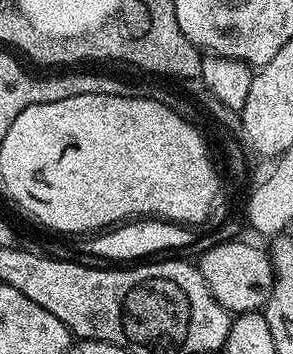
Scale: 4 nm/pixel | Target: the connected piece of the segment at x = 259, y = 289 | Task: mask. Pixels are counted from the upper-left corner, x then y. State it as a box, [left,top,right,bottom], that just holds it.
[197,238,275,314]

